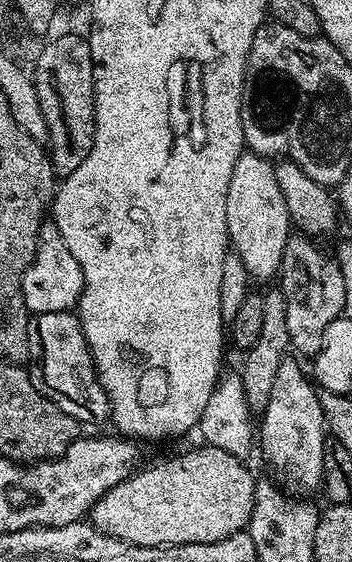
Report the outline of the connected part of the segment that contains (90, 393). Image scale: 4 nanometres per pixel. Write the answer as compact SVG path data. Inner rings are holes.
M72 311L32 315L28 321L28 353L40 366L40 371L31 372L34 385L47 399L54 401L62 413L70 413L81 425L109 422L112 403L96 374L80 320Z

